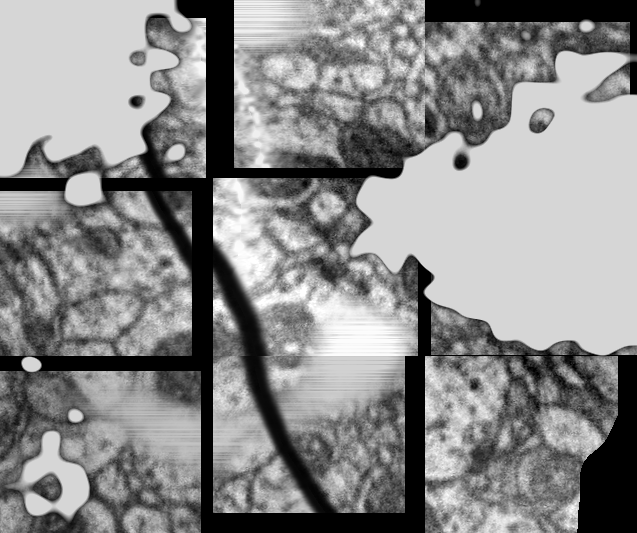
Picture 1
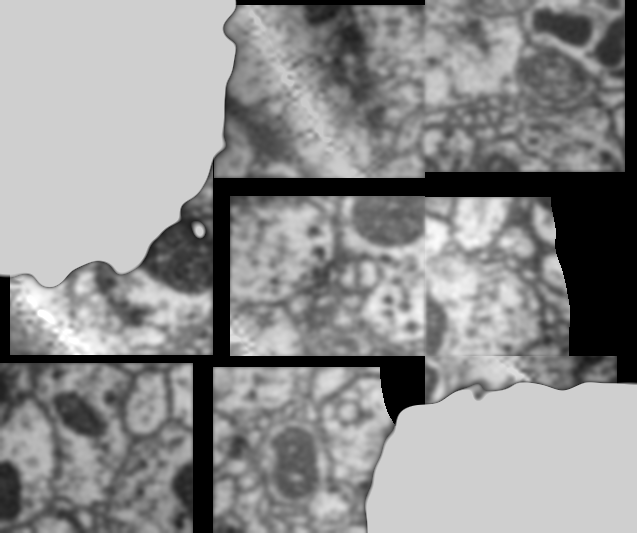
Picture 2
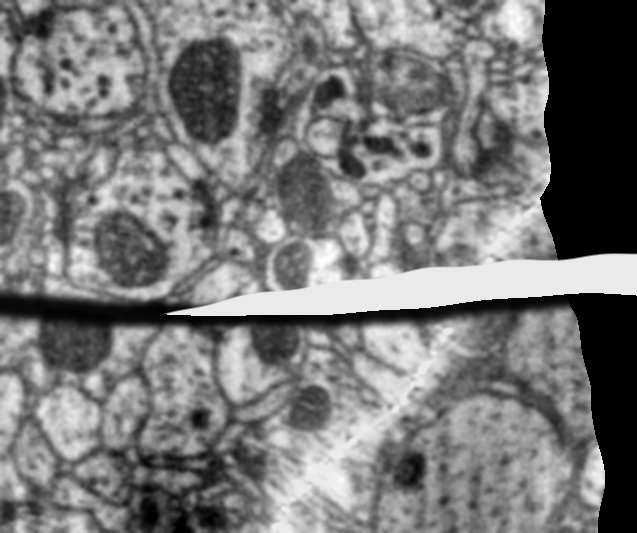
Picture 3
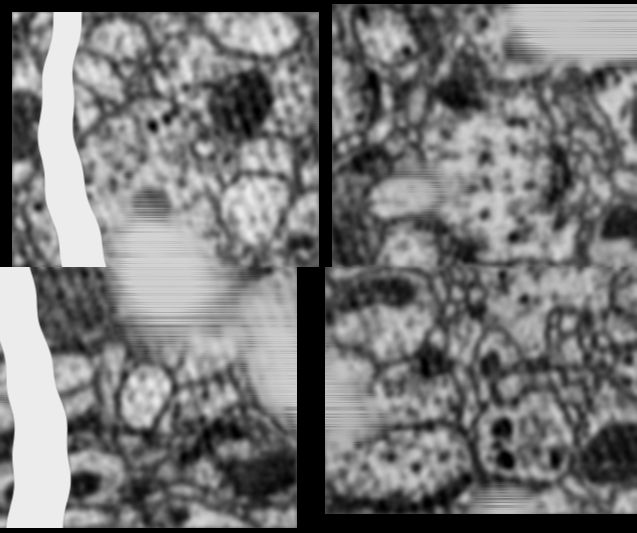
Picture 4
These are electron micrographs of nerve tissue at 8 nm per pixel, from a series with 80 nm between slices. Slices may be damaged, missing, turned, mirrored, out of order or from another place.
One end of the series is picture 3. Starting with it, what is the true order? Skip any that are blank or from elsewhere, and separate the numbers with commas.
3, 1, 2, 4

